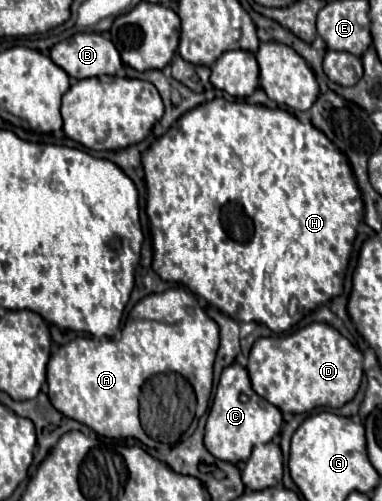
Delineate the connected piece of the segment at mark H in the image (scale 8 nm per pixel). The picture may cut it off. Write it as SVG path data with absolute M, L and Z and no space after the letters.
M214 98L212 102L200 104L188 114L180 116L170 130L158 138L144 154L142 164L146 172L148 200L146 214L152 226L152 242L154 242L154 272L166 282L180 282L192 294L204 298L210 306L216 306L222 314L236 318L236 322L258 322L266 324L272 332L290 330L302 316L342 294L344 274L350 260L352 244L356 238L356 228L364 216L364 204L360 188L354 180L348 160L336 146L326 138L324 132L316 130L312 124L302 124L296 116L286 110L270 110L266 106L248 104L248 102L228 102L224 98Z

